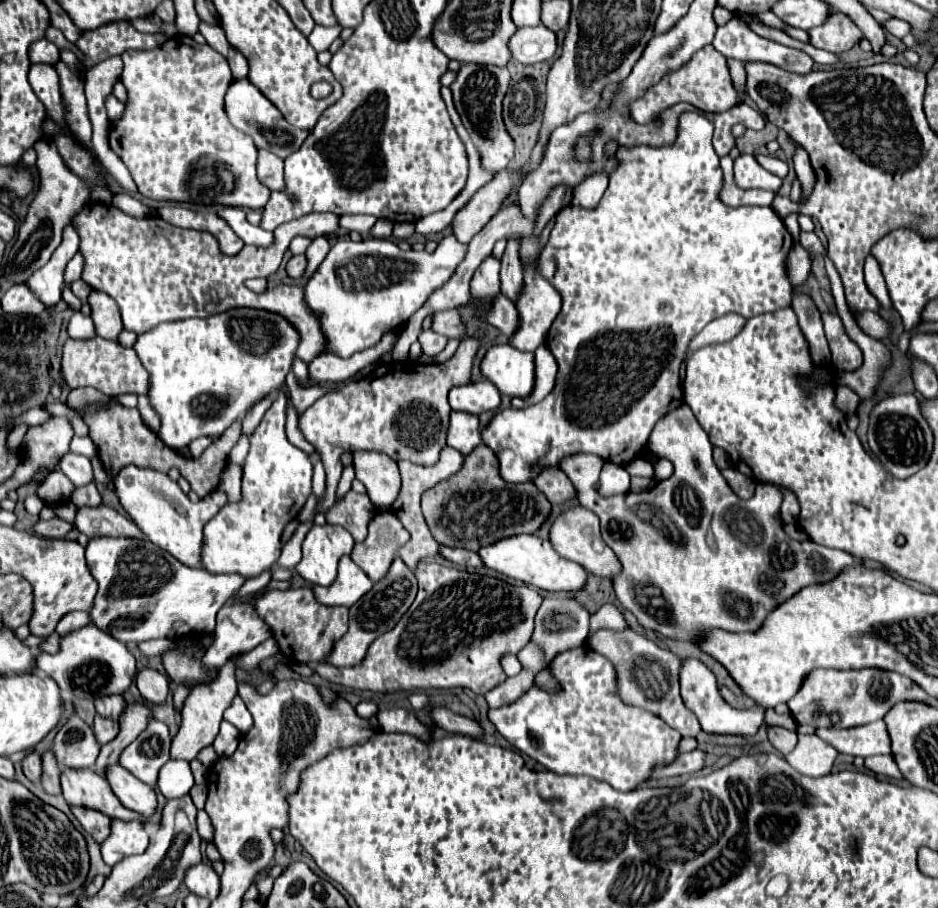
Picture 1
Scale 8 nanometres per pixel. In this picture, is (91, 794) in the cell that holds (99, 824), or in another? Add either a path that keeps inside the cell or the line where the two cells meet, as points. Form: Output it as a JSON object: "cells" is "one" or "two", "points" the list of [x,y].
{"cells":"two","points":[[71,806],[81,806],[89,809],[95,809],[95,811],[100,811],[101,813],[108,815],[112,820]]}

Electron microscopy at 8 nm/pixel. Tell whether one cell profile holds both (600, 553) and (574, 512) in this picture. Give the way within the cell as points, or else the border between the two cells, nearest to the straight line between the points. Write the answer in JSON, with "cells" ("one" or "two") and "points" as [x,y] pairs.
{"cells":"one","points":[[595,556],[580,539]]}

